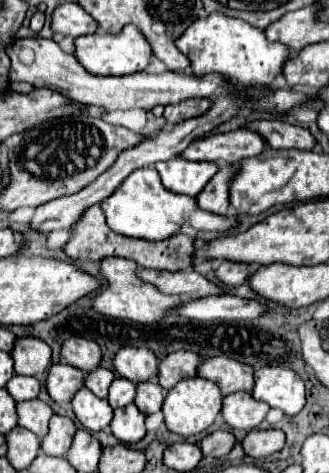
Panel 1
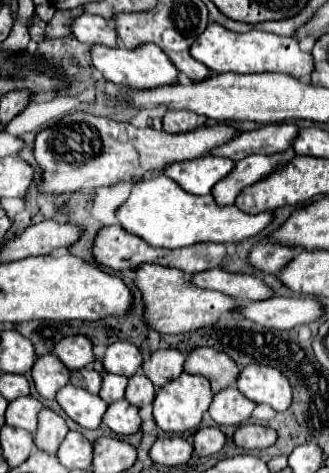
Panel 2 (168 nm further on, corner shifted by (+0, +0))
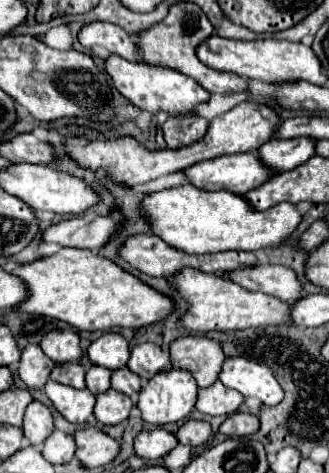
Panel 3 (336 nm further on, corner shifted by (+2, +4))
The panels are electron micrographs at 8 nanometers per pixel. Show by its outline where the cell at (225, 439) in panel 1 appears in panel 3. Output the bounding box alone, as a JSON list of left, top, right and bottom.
[176,420,212,446]

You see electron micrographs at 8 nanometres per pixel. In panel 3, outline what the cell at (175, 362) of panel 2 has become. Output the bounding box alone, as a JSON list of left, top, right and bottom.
[126,342,170,380]

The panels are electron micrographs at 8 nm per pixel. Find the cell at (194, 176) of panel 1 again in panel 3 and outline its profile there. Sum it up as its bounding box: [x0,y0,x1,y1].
[184,154,278,196]

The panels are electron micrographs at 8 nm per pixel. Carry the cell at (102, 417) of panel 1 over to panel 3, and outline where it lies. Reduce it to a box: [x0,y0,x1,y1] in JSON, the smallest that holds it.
[44,380,96,426]

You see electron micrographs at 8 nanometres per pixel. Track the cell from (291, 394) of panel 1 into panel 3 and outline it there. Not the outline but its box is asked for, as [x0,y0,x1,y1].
[218,358,284,406]

